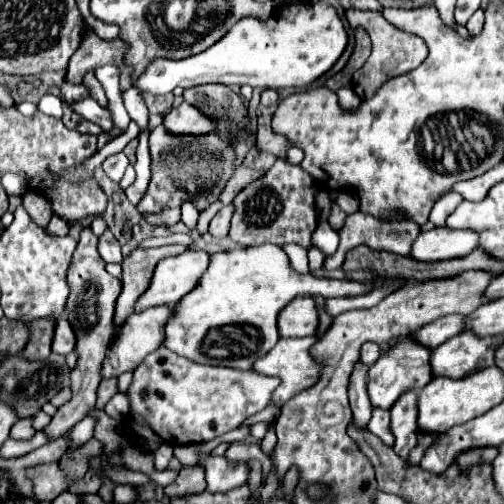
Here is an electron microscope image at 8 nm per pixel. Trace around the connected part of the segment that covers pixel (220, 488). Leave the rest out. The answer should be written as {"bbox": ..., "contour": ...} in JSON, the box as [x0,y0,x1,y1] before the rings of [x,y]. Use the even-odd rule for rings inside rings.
{"bbox":[201,456,247,492],"contour":[[[201,456],[201,464],[205,464],[205,480],[209,492],[229,492],[247,480],[247,464],[245,462],[229,462],[223,456]]]}

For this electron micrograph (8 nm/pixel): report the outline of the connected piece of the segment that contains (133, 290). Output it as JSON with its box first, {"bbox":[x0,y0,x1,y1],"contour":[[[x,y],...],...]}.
{"bbox":[115,246,185,326],"contour":[[[161,246],[161,248],[137,248],[123,260],[123,292],[115,308],[115,324],[119,326],[129,314],[133,314],[133,304],[139,294],[145,292],[157,262],[165,256],[175,256],[185,252],[185,246]]]}

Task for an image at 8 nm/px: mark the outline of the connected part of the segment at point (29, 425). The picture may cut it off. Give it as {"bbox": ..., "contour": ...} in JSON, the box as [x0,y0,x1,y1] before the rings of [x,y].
{"bbox":[11,418,35,438],"contour":[[[25,418],[25,420],[19,420],[13,430],[11,430],[11,438],[31,438],[35,434],[33,430],[33,418]]]}

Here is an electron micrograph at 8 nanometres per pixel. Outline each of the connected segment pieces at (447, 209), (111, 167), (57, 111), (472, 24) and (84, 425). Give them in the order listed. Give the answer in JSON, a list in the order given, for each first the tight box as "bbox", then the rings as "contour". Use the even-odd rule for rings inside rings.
[{"bbox":[429,192,465,226],"contour":[[[449,192],[449,194],[441,196],[441,198],[435,202],[435,206],[433,206],[431,214],[429,214],[429,220],[431,220],[435,226],[443,226],[445,220],[447,220],[447,216],[455,210],[455,206],[461,204],[461,200],[465,200],[465,198],[463,198],[459,192]]]},{"bbox":[103,152,129,182],"contour":[[[119,152],[115,158],[107,158],[103,162],[103,170],[107,170],[107,174],[111,178],[115,178],[115,182],[119,182],[123,178],[127,166],[129,166],[129,158],[123,152]]]},{"bbox":[39,94,61,118],"contour":[[[45,94],[41,100],[39,100],[39,110],[47,116],[55,116],[55,118],[61,118],[61,100],[53,94]]]},{"bbox":[467,8,483,36],"contour":[[[479,8],[479,10],[471,16],[471,20],[467,22],[467,30],[469,30],[471,36],[477,36],[477,34],[481,32],[481,28],[483,28],[483,10]]]},{"bbox":[71,416,97,444],"contour":[[[93,416],[83,418],[83,420],[73,428],[73,432],[71,432],[71,440],[73,440],[73,444],[85,444],[85,442],[93,436],[95,424],[97,424],[97,420],[95,420]]]}]

